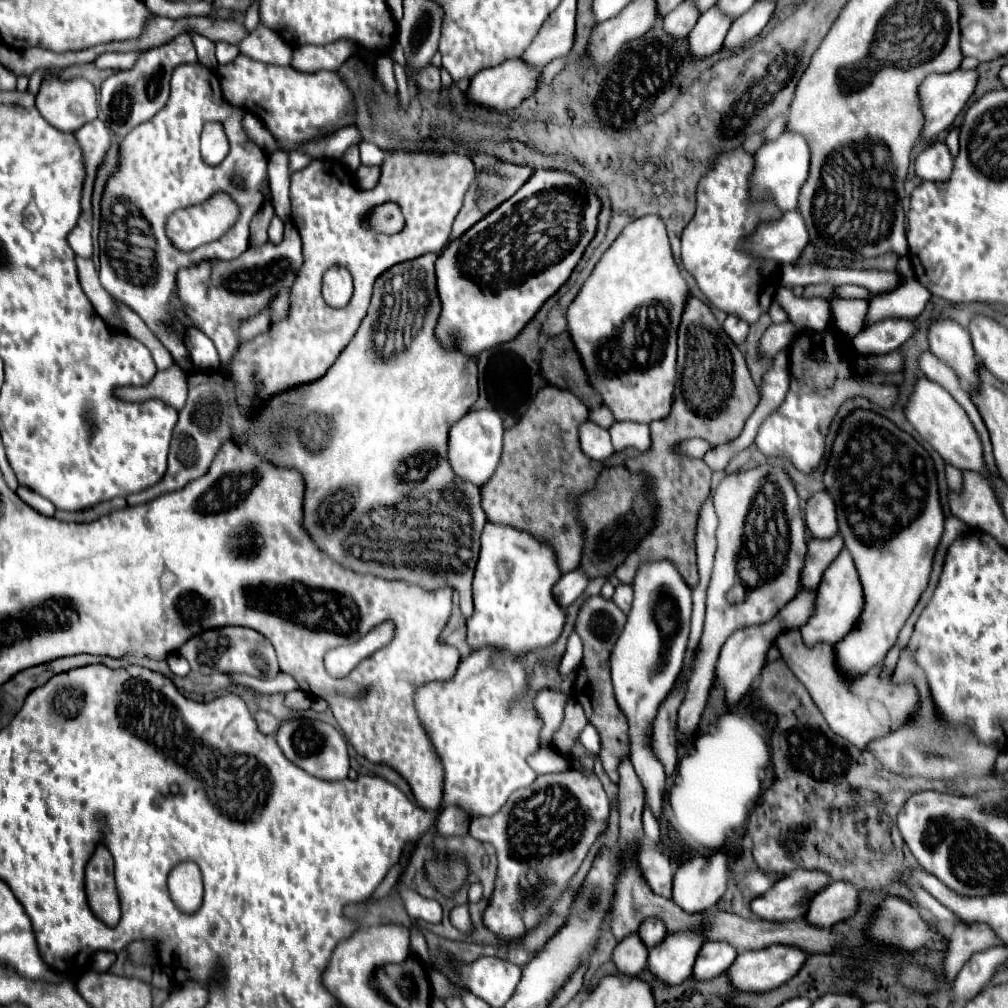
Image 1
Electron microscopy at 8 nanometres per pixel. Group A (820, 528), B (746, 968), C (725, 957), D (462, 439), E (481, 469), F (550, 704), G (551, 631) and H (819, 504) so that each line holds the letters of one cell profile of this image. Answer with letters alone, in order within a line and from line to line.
A H
B
C
D E
F
G

